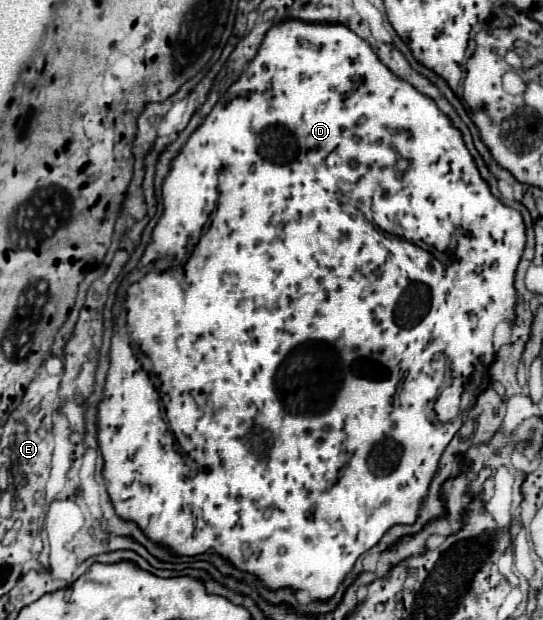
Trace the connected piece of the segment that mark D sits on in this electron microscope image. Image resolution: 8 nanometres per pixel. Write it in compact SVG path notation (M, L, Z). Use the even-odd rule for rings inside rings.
M294 19L294 23L282 23L282 27L272 27L272 29L270 29L270 31L268 31L268 33L266 33L266 39L264 39L264 41L262 41L262 47L260 47L260 49L258 49L258 55L256 55L256 57L254 57L254 59L252 59L252 61L250 61L250 67L248 67L248 71L244 71L244 73L242 73L242 79L238 79L238 83L234 83L234 87L230 87L230 89L228 89L228 91L226 91L226 95L224 95L224 97L222 97L222 99L220 99L220 101L218 101L218 103L216 103L216 105L214 105L214 109L212 109L212 113L210 113L210 115L208 115L208 117L206 117L206 119L204 119L204 123L202 123L202 125L200 125L200 127L198 127L198 129L196 129L196 131L194 131L194 133L192 133L192 135L190 135L190 139L188 139L188 143L186 143L186 145L184 145L184 147L182 147L182 151L180 151L180 153L178 153L178 157L176 157L176 159L174 159L174 161L172 161L172 171L170 171L170 173L168 173L168 177L166 177L166 181L164 181L164 185L162 185L162 201L164 201L164 215L162 215L162 219L160 219L160 221L158 221L158 225L156 225L156 227L154 227L154 231L152 231L152 237L154 237L154 243L150 243L150 245L148 245L148 247L146 247L146 253L144 253L144 257L142 257L142 259L144 259L144 261L148 261L148 259L150 259L150 263L154 263L154 265L156 265L156 267L154 267L154 269L152 269L152 271L148 271L148 273L146 273L146 275L144 275L144 277L142 277L142 279L140 279L140 281L138 281L138 283L134 283L134 285L132 285L132 287L128 287L128 291L126 291L126 293L128 293L128 295L126 295L126 311L128 311L128 315L126 315L126 319L128 319L128 327L130 327L130 343L132 343L132 345L126 345L126 347L124 347L124 349L118 349L118 347L116 347L116 345L114 345L114 347L112 347L112 353L110 353L110 371L108 371L108 377L106 377L106 391L104 391L104 399L102 399L102 403L100 403L100 407L98 407L98 445L100 445L100 451L102 451L102 455L104 455L104 479L106 479L106 481L108 481L108 493L110 493L110 499L112 499L112 505L114 505L114 507L116 507L116 513L118 513L118 515L120 515L120 517L122 517L122 519L132 519L132 521L136 521L136 523L138 523L138 525L140 525L140 529L142 529L142 531L144 531L144 533L146 533L146 535L148 535L148 537L150 537L150 539L152 539L152 541L154 541L154 543L166 543L166 545L168 545L168 547L170 547L170 549L172 549L172 551L174 551L174 553L178 553L178 555L200 555L200 553L206 553L206 551L208 551L208 549L210 549L210 547L214 547L214 549L216 549L216 551L218 551L218 553L220 553L220 555L222 555L222 557L224 557L224 559L228 559L228 561L230 561L230 563L234 563L234 565L236 565L236 567L238 567L238 569L244 569L244 571L250 571L250 573L254 573L254 575L258 575L258 577L260 577L260 579L262 579L262 583L264 583L264 585L266 585L266 587L270 587L270 589L280 589L280 587L294 587L294 589L308 589L308 591L310 591L310 597L312 597L312 599L322 599L322 601L324 601L324 599L328 599L328 597L332 597L332 595L334 595L334 593L336 593L336 589L338 589L338 585L340 585L340 583L342 583L342 581L344 581L344 577L346 577L346 575L348 575L348 571L350 571L350 569L352 569L352 567L354 567L354 561L356 561L356 559L358 559L358 557L360 557L360 555L362 555L362 553L364 553L364 551L368 551L368 549L370 549L370 547L372 547L372 545L376 545L376 543L378 543L378 541L380 541L380 537L382 537L382 535L384 535L384 533L386 533L386 529L390 529L390 527L392 527L392 525L396 525L396 523L414 523L414 521L416 521L416 515L418 515L418 507L420 507L420 503L422 503L422 499L424 499L424 497L426 497L426 491L428 491L428 485L430 485L430 479L432 479L432 477L434 477L434 471L436 471L436 469L438 469L438 459L440 459L440 455L442 455L442 451L444 451L444 447L446 447L446 443L450 443L450 439L452 439L452 437L454 437L454 431L458 431L458 427L462 427L462 423L460 423L460 421L458 421L458 419L456 419L456 415L458 415L458 411L460 411L460 395L462 395L462 391L464 391L464 383L466 383L466 379L468 379L468 377L470 377L470 375L472 375L472 369L474 369L474 363L478 363L478 359L480 359L480 357L484 357L484 359L486 359L486 357L488 357L488 361L494 361L494 345L492 345L492 331L494 331L494 327L496 327L496 323L500 323L500 321L502 321L502 319L508 319L508 321L510 321L510 319L514 319L514 307L516 307L516 289L514 289L514 271L516 271L516 267L518 267L518 261L520 261L520 257L522 257L522 247L524 247L524 243L526 243L526 233L524 233L524 221L522 221L522 215L520 215L520 213L518 213L518 211L516 211L516 209L510 209L510 207L506 207L506 205L502 205L502 203L500 203L500 201L498 201L498 199L496 199L496 197L494 197L494 195L492 195L492 193L490 193L490 189L488 189L488 187L486 187L486 181L484 181L484 179L482 179L482 177L480 177L480 175L478 175L478 169L476 169L476 165L474 165L474 161L472 161L472 155L470 155L470 153L468 153L468 149L466 149L466 145L464 145L464 141L462 141L462 133L460 133L460 131L458 131L458 129L456 129L456 127L454 127L454 125L452 125L452 123L450 123L450 119L446 119L446 115L442 115L442 111L440 111L440 109L438 109L438 107L436 107L436 103L434 103L434 101L432 101L432 99L430 99L430 97L426 97L426 95L422 95L422 93L418 93L418 91L416 91L416 89L414 89L414 87L412 87L412 85L410 85L410 83L406 83L406 81L402 81L402 79L400 79L400 77L396 77L396 75L394 75L394 73L392 73L392 71L390 71L390 69L388 69L388 67L386 67L386 65L382 65L382 63L380 63L380 59L378 59L378 57L376 57L376 53L374 53L374 51L372 51L372 47L370 47L370 45L368 45L368 43L366 43L366 41L364 41L364 39L360 39L360 37L358 37L358 35L354 35L354 31L350 31L350 29L348 29L348 27L346 27L346 25L316 25L316 23L314 23L314 25L312 25L312 23L298 23L298 21L296 21L296 19ZM354 135L356 135L356 137L360 137L360 143L356 143L356 141L354 141ZM338 181L350 181L350 183L352 183L352 193L350 193L350 199L352 199L352 201L356 201L356 207L358 207L358 209L360 209L360 211L362 211L362 215L364 215L364 217L366 217L366 219L368 219L368 221L370 221L370 223L374 223L374 225L378 225L378 227L380 227L380 229L382 229L382 231L378 231L378 229L376 229L376 227L374 227L374 225L358 225L358 227L356 227L356 225L352 225L352 227L350 227L350 225L348 225L348 227L346 227L346 203L350 203L350 199L348 199L348 195L342 195L342 193L340 193L340 191L338 191L338 187L336 187L336 185L338 185ZM436 181L438 181L438 183L440 183L440 181L442 181L442 187L444 187L444 189L436 189L436 185L434 185L434 189L432 189L432 185L430 185L430 183L436 183ZM454 233L456 233L456 241L458 241L458 247L456 247L456 259L454 259L454 261L452 261L452 265L444 265L444 263L440 263L440 261L438 261L438 259L436 259L436 257L434 257L434 255L432 255L432 253L428 253L428 251L424 251L424 249L420 249L420 247L416 247L416 245L412 245L412 243L410 243L410 241L404 241L404 239L420 239L420 241L424 241L424 243L426 243L426 245L430 245L430 247L434 247L434 249L436 249L436 251L446 251L446 249L448 249L448 247L450 247L450 243L452 243L452 237L454 237ZM316 259L324 259L324 263L326 263L326 271L322 271L322 273L320 273L320 271L314 271L314 273L312 273L312 265L314 265L314 263L316 263ZM448 267L450 267L450 271L455 271L455 272L456 272L456 273L457 273L457 279L455 279L455 287L454 287L454 288L456 288L456 287L457 287L457 290L455 290L455 297L454 297L454 296L453 296L453 295L454 295L454 294L453 294L453 293L451 293L451 292L450 292L450 291L452 291L452 290L449 290L449 291L448 291L448 289L450 289L450 281L448 281L448 279L446 279L446 275L448 275ZM328 271L330 271L330 273L340 273L340 275L338 275L338 277L342 277L342 273L344 273L344 287L342 287L342 283L338 283L338 279L334 279L334 277L332 277L332 275L326 275L326 273L328 273ZM338 299L342 299L342 301L344 301L344 307L338 307ZM138 349L140 349L140 353L144 353L144 355L146 355L146 357L148 357L148 359L150 359L150 361L152 361L152 369L154 369L154 373L156 373L156 375L158 375L158 379L160 379L160 389L158 389L158 391L156 391L156 387L154 387L154 383L152 383L152 379L150 379L150 371L146 371L146 369L144 369L144 365L142 365L142 355L138 355L138 353L136 353L136 351L138 351ZM448 360L450 360L450 371L454 371L454 375L452 375L452 385L450 385L450 387L444 387L444 389L442 389L442 391L440 391L440 387L442 387L442 383L444 383L444 379L446 379L446 376L447 376L447 374L446 374L446 372L447 372L447 373L448 373ZM399 386L400 386L400 397L402 397L402 403L400 403L400 407L398 407L398 409L394 409L394 411L392 411L392 413L390 413L390 407L392 407L392 395L395 395L395 393L396 393L396 392L397 392L397 390L398 390L398 388L399 388ZM152 403L164 403L164 415L166 415L166 419L168 419L168 423L170 423L170 431L174 431L174 437L176 437L176 439L178 439L178 443L180 443L180 447L182 447L182 451L184 451L184 453L186 453L186 455L190 455L190 457L192 457L192 459L194 459L194 461L196 461L196 463L198 463L198 465L200 465L200 467L202 467L202 469L200 469L200 471L198 471L198 473L196 473L196 475L194 475L194 477L182 477L182 475L180 475L180 479L178 479L178 475L176 475L176 477L170 477L170 479L172 479L172 481L170 481L170 483L166 483L166 481L164 481L164 483L162 483L162 481L156 481L156 483L152 483L152 485L150 485L150 483L144 483L144 477L140 477L140 471L142 471L142 467L140 467L140 453L138 453L138 451L126 451L126 431L132 431L132 429L130 429L130 425L128 425L128 421L140 421L140 411L152 411ZM324 413L326 413L326 417L328 417L328 415L330 415L330 417L334 417L334 431L326 431L326 427L322 427L322 423L318 423L318 419L322 419L322 417L324 417ZM380 425L382 425L382 427L384 427L384 435L382 435L382 433L380 433L380 439L378 439L378 443L370 443L370 435L374 435L374 431L378 431L378 427L380 427Z

